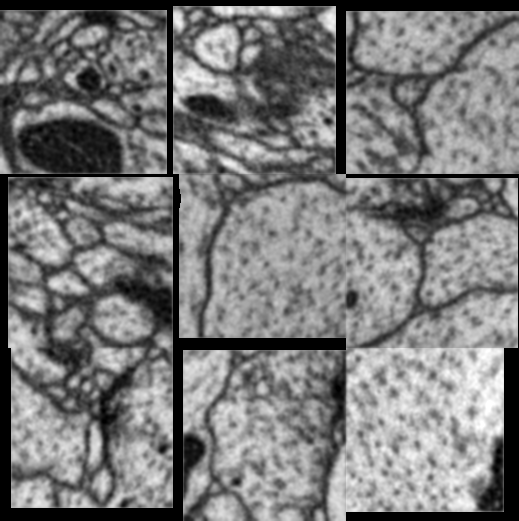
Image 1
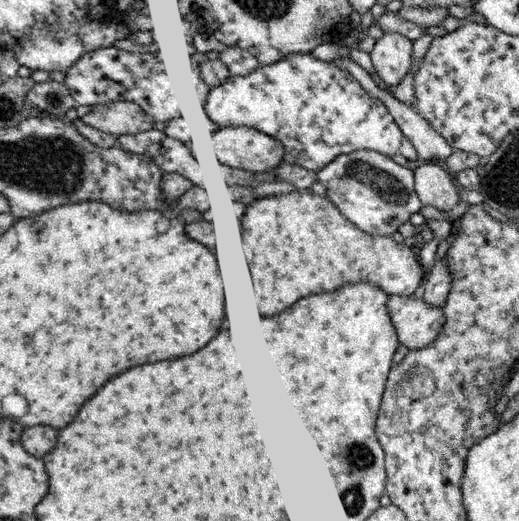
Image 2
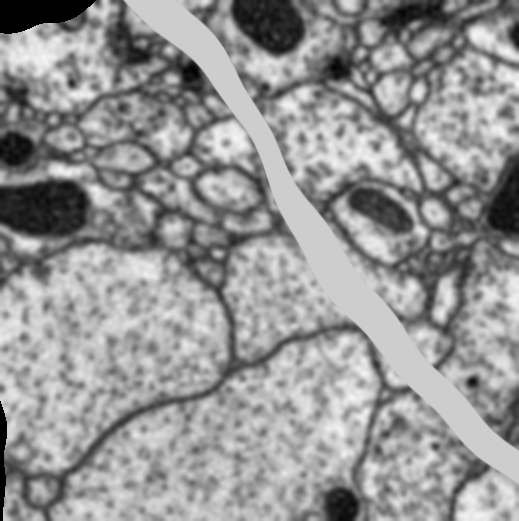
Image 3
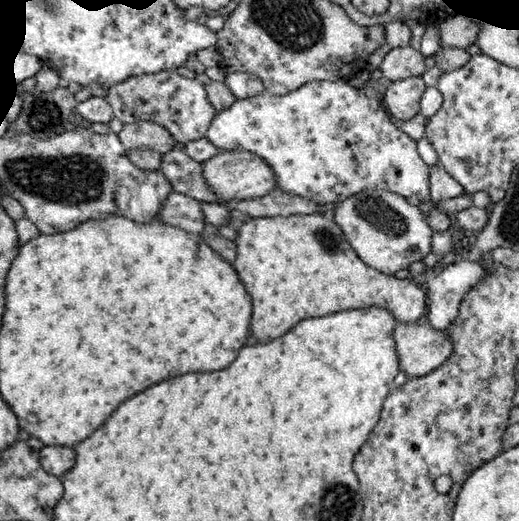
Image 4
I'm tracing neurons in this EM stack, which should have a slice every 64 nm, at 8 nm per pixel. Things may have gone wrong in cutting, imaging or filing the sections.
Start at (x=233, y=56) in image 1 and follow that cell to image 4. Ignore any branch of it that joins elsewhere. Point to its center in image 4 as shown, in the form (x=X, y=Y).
(x=402, y=97)

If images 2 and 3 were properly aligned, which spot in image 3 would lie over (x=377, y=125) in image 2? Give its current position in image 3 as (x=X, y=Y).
(x=385, y=157)

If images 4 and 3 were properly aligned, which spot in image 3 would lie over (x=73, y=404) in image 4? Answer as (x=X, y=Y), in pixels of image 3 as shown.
(x=55, y=435)

